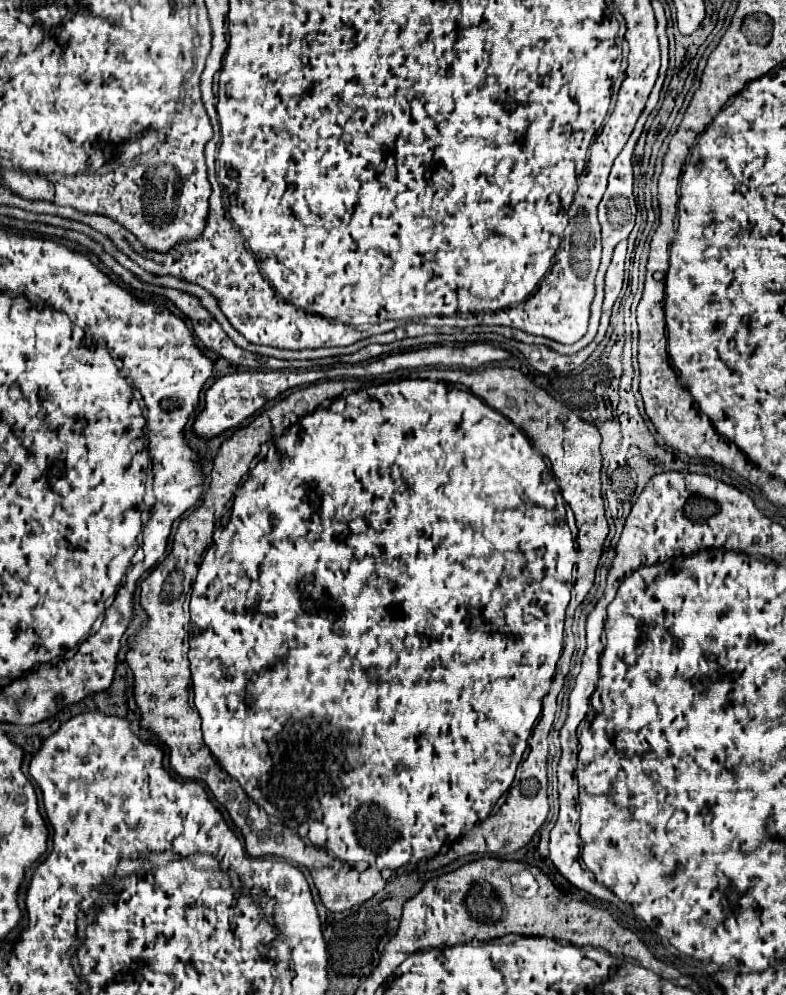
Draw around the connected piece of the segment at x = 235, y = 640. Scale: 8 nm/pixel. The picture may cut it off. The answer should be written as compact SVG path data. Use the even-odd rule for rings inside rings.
M494 365L494 366L488 366L488 367L486 367L486 369L482 369L482 371L466 371L466 369L435 369L435 368L432 368L432 369L424 369L424 370L422 370L422 372L423 372L423 371L424 371L424 373L420 373L420 374L422 374L422 375L420 375L420 378L421 378L421 379L409 379L409 378L406 378L406 379L402 379L402 380L399 380L399 381L398 381L398 383L393 383L393 382L385 382L385 383L383 383L383 384L380 384L380 385L376 385L376 386L370 386L370 387L366 387L366 389L360 389L360 391L356 391L356 393L350 393L350 395L344 395L344 397L338 397L338 395L342 395L342 393L344 393L344 391L346 391L346 389L354 389L354 381L324 381L324 383L318 383L318 385L310 385L310 387L304 387L304 389L298 389L298 391L294 391L294 393L292 393L292 395L288 395L288 397L286 397L286 399L282 399L282 401L278 401L278 403L276 403L276 405L274 405L274 407L270 407L270 409L266 409L266 411L264 411L264 413L260 413L260 415L258 415L258 417L254 417L254 421L252 421L252 423L248 423L248 425L246 425L246 427L240 427L240 429L238 429L238 431L236 431L236 433L234 433L234 435L232 435L232 437L230 437L230 439L226 439L226 441L224 441L224 443L222 443L222 447L220 447L220 451L218 451L218 455L216 455L216 459L214 459L214 469L212 469L212 481L210 481L210 489L208 489L208 491L206 491L206 493L204 493L204 499L202 499L202 505L198 505L198 509L194 509L194 511L192 511L192 513L190 513L190 515L188 515L188 517L186 517L186 521L180 521L180 527L178 527L178 531L176 531L176 535L174 535L174 547L172 547L172 553L170 553L170 555L168 555L168 557L166 557L166 559L164 559L164 561L162 561L162 563L160 563L160 565L158 565L158 567L156 567L156 569L154 569L154 571L152 571L152 573L150 573L150 575L148 575L148 577L146 577L146 579L144 579L144 583L142 583L142 593L140 593L140 603L142 603L142 607L144 607L144 611L146 611L146 613L148 613L148 617L150 617L150 619L148 619L148 625L146 625L146 627L144 627L144 629L142 629L142 631L140 631L140 633L138 633L138 635L136 635L136 637L134 637L134 647L132 647L132 651L130 651L130 653L128 653L128 655L126 655L126 663L128 663L128 665L130 665L130 669L132 669L132 673L134 673L134 693L136 693L136 705L138 705L138 709L140 709L140 715L142 715L142 719L140 719L140 725L142 725L142 727L146 727L146 729L150 729L150 731L154 731L154 733L156 733L156 735L160 735L160 739L162 739L162 741L164 741L164 743L166 743L166 747L168 747L168 749L170 749L170 767L172 767L172 769L174 769L174 771L176 771L176 773L178 773L178 775L180 775L180 777L184 777L184 779L200 779L200 781L204 781L204 783L206 783L206 785L208 785L208 787L210 787L210 791L212 791L212 793L214 793L214 797L216 797L216 801L218 801L218 803L220 803L220 805L222 805L222 807L224 807L224 809L226 809L226 811L228 811L228 815L230 815L230 819L232 819L232 821L234 821L234 825L236 825L236 827L238 827L238 829L240 829L240 831L242 831L242 835L244 835L244 839L246 839L246 851L248 851L248 853L250 853L250 855L252 855L252 857L262 857L262 855L276 855L276 857L282 857L282 859L288 859L288 861L292 861L292 863L298 863L298 865L302 865L302 867L308 867L308 871L310 871L310 873L312 873L312 877L314 877L314 881L316 881L316 887L318 887L318 891L320 891L320 899L322 899L322 903L324 903L324 907L326 907L326 909L330 909L330 911L346 911L346 909L350 909L350 907L354 907L354 905L362 905L362 903L364 903L364 901L368 901L368 899L370 899L370 897L374 897L374 895L376 895L376 893L378 893L378 891L380 891L380 889L384 889L384 879L382 879L382 877L380 877L380 870L382 870L382 869L384 869L384 868L388 868L388 869L391 869L391 870L394 870L394 869L397 869L397 868L399 868L399 867L402 867L402 866L404 866L404 865L410 865L410 863L414 863L414 861L418 861L418 859L424 859L424 857L430 857L430 859L428 859L428 861L426 861L426 865L424 865L424 869L428 869L428 871L434 871L434 869L440 869L440 867L444 867L444 865L450 865L450 863L454 863L454 861L456 861L456 859L460 859L460 857L464 857L464 855L470 855L470 853L480 853L480 855L492 855L492 853L502 853L502 855L508 855L508 853L514 853L514 851L518 851L518 849L522 849L522 847L524 847L524 845L526 845L526 843L530 843L530 839L532 839L532 837L534 837L534 833L536 833L536 831L538 831L538 829L540 829L540 827L542 827L542 823L544 823L544 821L546 821L546 817L548 817L548 797L544 797L544 795L542 795L542 797L540 797L540 795L538 795L538 797L524 797L524 795L522 795L522 791L520 791L520 787L522 787L522 785L520 785L520 783L514 783L514 787L512 787L512 789L510 789L510 785L512 785L512 781L514 781L514 773L516 773L516 767L518 767L518 763L520 763L520 759L522 759L522 753L524 753L524 749L526 749L526 741L528 741L528 737L530 737L530 733L532 733L532 729L534 729L534 723L536 723L536 721L538 721L538 717L540 717L540 709L542 709L542 697L544 697L544 695L546 695L546 693L548 693L548 689L550 689L550 687L551 687L551 683L552 683L552 675L554 675L554 669L556 669L556 663L558 663L558 659L560 659L560 653L562 653L562 633L564 633L564 613L566 613L566 607L568 607L568 603L570 603L570 589L572 589L572 569L574 569L574 563L576 563L576 549L574 549L574 539L572 539L572 535L570 535L570 529L568 529L568 523L566 523L566 503L568 503L568 505L570 505L570 509L572 509L572 511L574 511L574 517L576 517L576 527L578 527L578 535L576 535L576 543L578 543L578 579L576 579L576 585L574 585L574 591L572 591L572 607L574 607L574 605L580 605L580 603L582 603L582 599L584 599L584 597L586 597L586 595L588 595L588 591L590 591L590 587L592 587L592 583L594 583L594 571L596 571L596 565L598 565L598 559L600 559L600 555L602 555L602 545L604 545L604 539L606 539L606 535L608 535L608 523L606 523L606 517L604 517L604 501L602 501L602 495L600 495L600 485L602 485L602 481L600 481L600 467L602 467L602 457L600 457L600 433L598 433L598 429L596 429L596 425L592 425L592 423L586 423L586 421L584 421L584 419L580 419L580 417L578 417L578 415L576 415L576 413L572 413L572 411L570 411L570 409L568 409L568 407L566 407L566 405L562 405L562 403L560 403L560 401L556 401L556 399L554 399L554 397L550 397L550 395L548 395L548 393L546 393L546 391L544 391L544 389L540 389L540 387L536 387L536 385L534 385L534 383L532 383L532 381L530 381L530 379L528 379L528 377L526 377L526 375L524 375L524 373L522 373L522 371L518 371L518 369L516 369L516 373L512 373L512 371L506 371L506 367L502 367L502 366L499 366L499 365ZM448 383L458 383L458 385L464 385L464 387L468 387L468 389L470 389L470 391L474 391L474 393L470 393L470 391L462 391L462 389L458 389L458 387L450 387L450 385L448 385ZM328 399L334 399L334 401L332 401L332 403L330 403L330 405L324 405L324 407L320 407L320 405L322 405L322 403L324 403L324 401L328 401ZM268 441L272 441L272 443L270 443L270 449L268 449L268 455L266 455L266 459L262 459L262 461L260 461L260 463L258 463L258 465L256 465L256 467L254 467L254 469L252 469L252 471L250 471L250 473L248 473L248 469L250 469L250 465L252 465L252 461L254 461L254 459L256 459L256 455L258 455L258 453L260 453L260 447L262 447L262 445L264 445L264 443L268 443ZM542 455L544 455L544 457L548 457L548 459L550 459L550 465L552 465L552 473L554 473L554 475L556 475L556 477L558 477L558 481L560 481L560 483L558 483L558 485L560 485L560 487L558 487L558 485L556 485L556 481L554 481L554 475L552 475L552 473L550 473L550 471L548 471L548 467L546 467L546 463L544 463L544 457L542 457ZM230 499L232 499L232 507L230 507L230 511L228 511L228 513L226 513L226 517L224 517L224 519L222 519L222 525L220 525L220 527L218 527L218 529L216 529L216 531L214 531L214 527L216 527L216 519L220 519L220 517L222 517L222 513L224 513L224 511L226 511L226 509L228 509L228 505L230 505ZM508 789L510 789L510 793L508 793L508 799L506 799L506 803L504 803L504 807L502 807L502 809L500 809L500 811L498 811L498 813L496 813L496 815L490 815L490 811L492 811L492 807L494 807L494 805L496 805L496 801L498 801L498 799L500 799L500 797L502 797L502 795L504 795L504 793L506 793L506 791L508 791ZM450 843L454 843L454 845L452 845L452 847L450 847L450 851L448 851L448 853L444 853L444 855L436 855L436 853L438 853L438 851L440 851L440 849L442 849L442 847L444 847L444 845L450 845ZM344 861L348 861L348 863L358 863L358 861L366 861L366 863L370 863L370 865L372 865L372 867L368 867L368 869L364 869L364 871L358 871L358 869L356 869L356 867L354 867L354 865L348 865L348 863L344 863Z

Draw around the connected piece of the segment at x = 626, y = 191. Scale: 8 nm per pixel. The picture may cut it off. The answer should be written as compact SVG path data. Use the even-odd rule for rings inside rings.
M630 141L624 151L618 155L618 159L614 161L614 167L612 167L612 173L608 177L608 189L600 201L600 207L598 207L598 219L600 219L600 225L602 225L602 243L604 243L604 251L602 251L602 263L600 263L600 269L598 269L598 277L596 277L596 301L594 301L594 307L592 307L592 317L589 319L588 329L586 335L576 342L578 349L583 349L589 343L591 343L598 331L598 321L600 321L600 307L602 307L602 299L604 299L604 273L610 265L610 257L612 257L612 251L614 247L618 245L618 241L626 239L636 223L636 197L634 197L634 189L632 189L632 155L634 155L634 145L636 141Z

